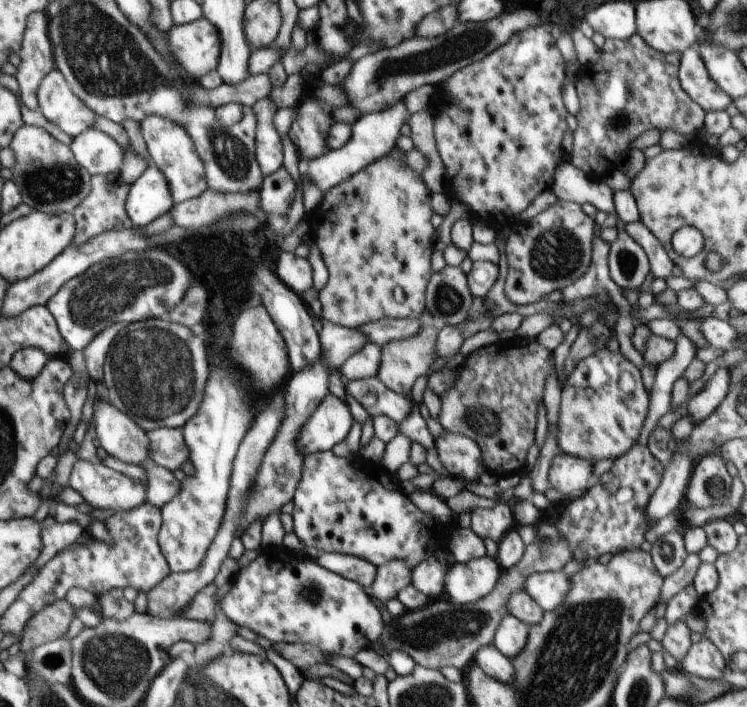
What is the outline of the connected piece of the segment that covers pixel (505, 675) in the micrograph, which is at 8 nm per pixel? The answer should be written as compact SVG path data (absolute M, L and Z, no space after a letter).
M493 644L483 647L473 658L474 662L492 678L498 682L514 682L515 668L512 660L506 658Z

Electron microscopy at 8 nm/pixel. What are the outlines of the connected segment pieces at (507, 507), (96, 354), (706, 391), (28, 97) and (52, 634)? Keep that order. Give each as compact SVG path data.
M498 503L495 508L474 510L472 530L482 539L492 539L497 544L505 534L518 527L512 512L512 504Z
M119 322L109 326L86 349L83 349L88 372L95 382L103 380L103 364L108 350L110 350L116 335L120 334L120 330L126 328L126 325L123 322Z
M716 368L714 376L695 395L688 398L687 414L691 417L691 422L701 423L720 406L731 385L729 374L730 370L726 368Z
M45 11L32 13L27 21L23 46L18 54L22 62L17 67L17 78L22 102L30 110L39 110L37 90L41 80L55 69L55 54L49 37L50 17Z
M64 598L38 611L23 631L19 645L20 654L24 656L37 646L64 637L72 618L75 617L75 610Z

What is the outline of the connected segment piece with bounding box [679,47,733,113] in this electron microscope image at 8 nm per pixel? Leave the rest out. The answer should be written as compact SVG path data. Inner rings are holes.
M696 47L686 49L679 63L679 81L684 92L706 113L725 111L731 105L731 96L712 80Z

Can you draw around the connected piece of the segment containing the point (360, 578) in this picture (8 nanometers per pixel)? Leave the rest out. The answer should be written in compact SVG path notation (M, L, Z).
M313 551L307 555L325 569L356 581L366 589L374 582L377 573L377 567L354 555L326 551Z

